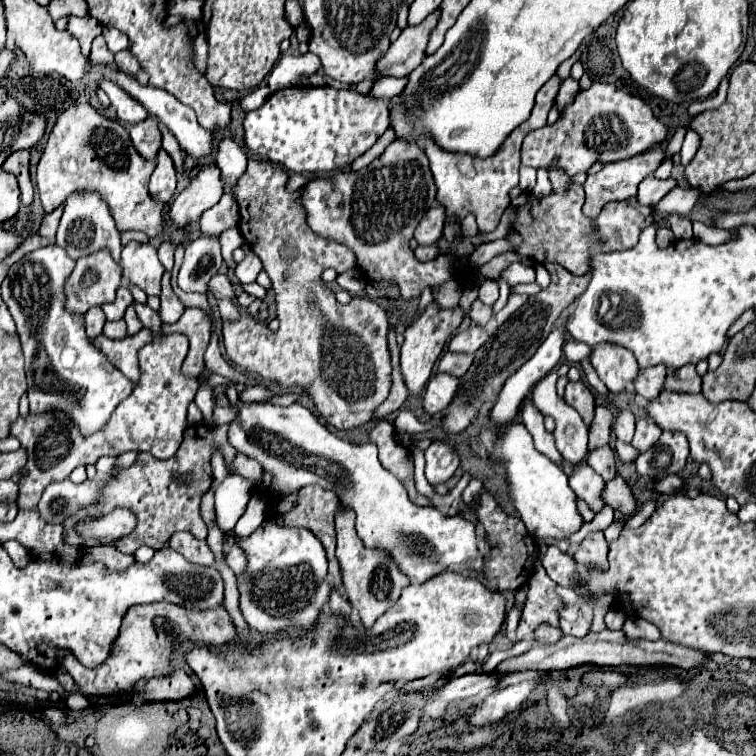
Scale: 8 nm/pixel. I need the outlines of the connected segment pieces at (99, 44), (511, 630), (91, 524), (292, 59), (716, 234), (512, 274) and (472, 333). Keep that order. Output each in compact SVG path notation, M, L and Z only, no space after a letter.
M102 35L97 36L93 40L90 58L93 62L98 64L106 64L112 69L119 70L114 60L114 54L108 50L105 39Z
M524 604L514 606L506 616L506 634L516 635L516 630L519 624L520 616L523 610Z
M117 508L113 514L103 518L87 518L77 524L77 530L83 538L123 538L137 524L137 518L127 508Z
M311 52L303 54L303 56L291 56L291 54L283 54L283 58L279 60L279 64L271 70L271 74L267 76L267 86L271 92L283 90L293 86L295 82L299 82L299 78L303 74L313 74L317 72L321 66L319 58Z
M693 222L693 232L695 238L705 242L705 244L719 244L719 242L729 242L729 238L735 236L737 228L731 230L721 230L721 228L713 228L713 226L705 226L701 222Z
M521 260L513 262L505 272L503 272L503 278L515 286L515 284L523 284L523 282L535 282L535 270L527 264L523 264Z
M469 326L465 332L461 332L461 334L457 334L457 336L451 338L449 350L451 350L451 352L473 354L473 352L477 352L477 350L485 344L487 338L489 338L489 334L487 334L483 328L479 328L479 326Z

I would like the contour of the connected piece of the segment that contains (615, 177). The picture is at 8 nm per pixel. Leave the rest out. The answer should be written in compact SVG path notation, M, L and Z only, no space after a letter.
M657 144L651 150L647 150L645 154L639 154L635 158L627 158L627 160L621 160L621 162L605 164L601 168L601 172L597 172L595 176L589 176L587 182L583 184L583 188L585 188L583 213L590 218L595 218L599 215L599 210L607 202L621 202L621 200L627 200L627 198L635 196L640 182L652 175L657 170L657 166L663 162L663 152L665 152L665 144Z

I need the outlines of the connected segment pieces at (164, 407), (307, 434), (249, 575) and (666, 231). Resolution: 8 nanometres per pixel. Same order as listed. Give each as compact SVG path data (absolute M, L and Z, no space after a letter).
M135 304L137 316L143 328L151 330L153 342L139 350L139 366L141 376L133 394L125 398L113 412L113 418L97 430L97 434L81 436L75 422L69 422L65 414L27 414L27 418L17 418L17 422L9 428L9 434L21 442L21 448L27 450L27 464L21 470L21 498L17 498L19 508L37 508L41 492L51 482L65 480L79 464L95 464L101 456L117 456L129 450L149 452L159 460L171 458L187 428L187 406L193 402L195 392L199 388L197 378L189 378L181 374L181 364L187 356L189 340L185 334L161 334L161 318L147 304Z
M228 387L227 398L233 408L237 408L235 418L229 422L229 444L237 450L243 452L245 456L257 460L265 472L273 474L273 486L279 486L283 494L289 494L297 488L309 486L309 484L319 484L327 490L335 490L339 500L345 502L349 508L355 510L357 514L357 534L365 542L367 548L385 548L391 552L393 560L399 564L399 568L413 580L413 582L425 582L427 578L441 574L445 570L461 570L467 576L467 570L463 570L475 556L477 556L477 534L475 534L475 524L461 516L443 516L437 508L429 506L417 506L409 500L407 490L403 484L391 474L379 462L377 458L377 446L375 444L353 444L337 438L331 434L311 412L309 408L301 404L291 404L291 406L275 406L275 404L243 404L239 406L239 394L235 387Z
M265 520L251 536L237 538L247 556L247 568L237 576L239 608L249 628L275 634L289 628L311 628L321 614L331 586L327 586L327 558L321 542L307 528L287 528Z
M661 226L661 228L657 230L657 246L663 248L663 246L669 246L669 244L673 244L673 242L675 242L675 236L673 236L671 228Z

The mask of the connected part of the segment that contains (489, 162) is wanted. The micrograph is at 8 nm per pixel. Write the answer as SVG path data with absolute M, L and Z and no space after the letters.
M553 76L553 78L549 78L549 82L545 82L545 86L537 92L537 102L535 102L535 108L533 108L533 114L529 116L529 120L525 120L521 126L517 126L517 130L513 130L513 134L509 134L509 138L505 140L505 146L501 146L501 150L497 150L497 154L493 154L493 158L485 158L485 160L475 162L477 176L473 176L473 178L467 178L461 172L461 168L457 164L457 154L449 154L447 150L441 150L441 146L437 146L437 142L429 142L429 138L425 138L425 154L431 162L431 172L435 176L437 200L439 200L439 204L445 206L447 220L465 218L467 214L475 214L481 232L493 232L499 226L501 214L505 212L505 208L511 202L509 190L519 184L521 142L531 130L545 126L549 108L553 106L557 90L559 90L557 84L559 84L559 76Z

